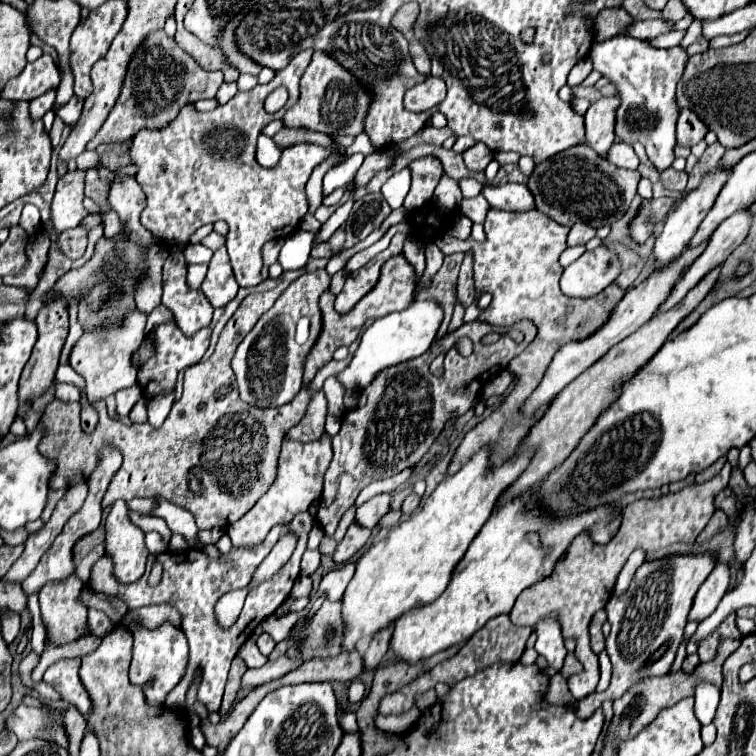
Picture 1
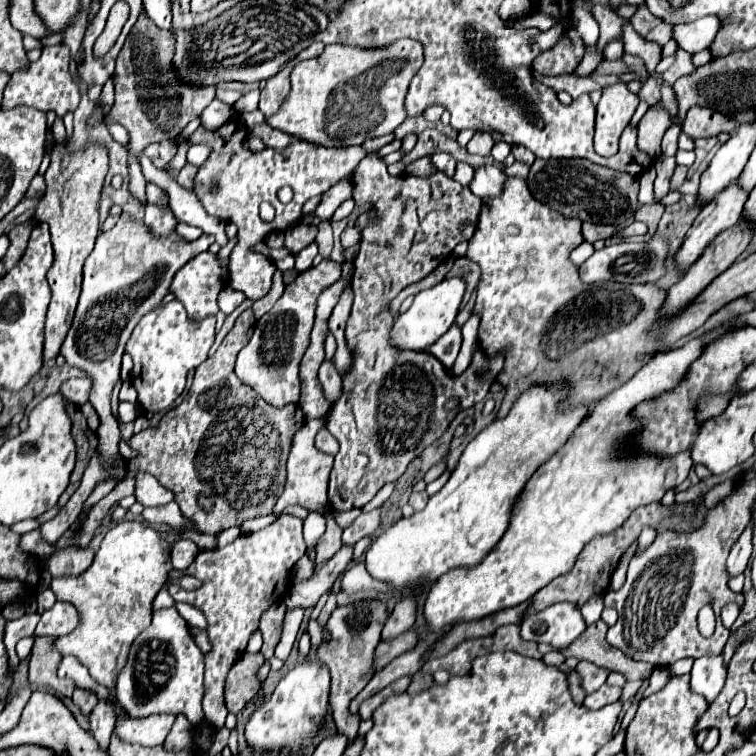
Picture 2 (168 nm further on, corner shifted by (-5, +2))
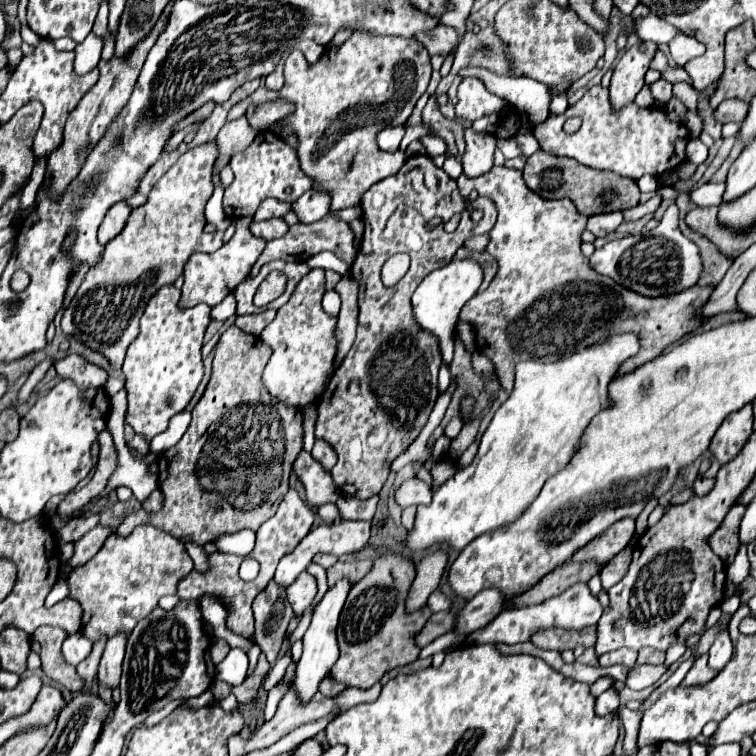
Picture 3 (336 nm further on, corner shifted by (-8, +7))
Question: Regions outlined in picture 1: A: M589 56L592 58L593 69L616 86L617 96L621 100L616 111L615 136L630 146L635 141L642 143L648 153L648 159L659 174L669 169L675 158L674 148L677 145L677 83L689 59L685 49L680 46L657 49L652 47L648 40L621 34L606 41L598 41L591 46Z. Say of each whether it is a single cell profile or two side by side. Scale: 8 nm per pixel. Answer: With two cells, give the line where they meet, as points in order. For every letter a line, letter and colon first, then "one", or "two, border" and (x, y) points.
A: one

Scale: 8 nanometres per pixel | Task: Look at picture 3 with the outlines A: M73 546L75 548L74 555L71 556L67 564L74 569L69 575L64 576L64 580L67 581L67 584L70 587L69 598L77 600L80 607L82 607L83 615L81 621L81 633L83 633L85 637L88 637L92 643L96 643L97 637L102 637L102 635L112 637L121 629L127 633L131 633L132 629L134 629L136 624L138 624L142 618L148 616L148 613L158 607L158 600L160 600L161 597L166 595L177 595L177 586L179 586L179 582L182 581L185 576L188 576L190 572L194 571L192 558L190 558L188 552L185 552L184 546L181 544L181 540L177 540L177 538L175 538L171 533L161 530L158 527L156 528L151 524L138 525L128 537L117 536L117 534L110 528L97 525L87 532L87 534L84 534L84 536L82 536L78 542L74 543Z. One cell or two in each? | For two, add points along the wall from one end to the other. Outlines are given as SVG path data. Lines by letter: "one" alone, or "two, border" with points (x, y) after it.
A: two, border (113, 533), (105, 540), (95, 554), (74, 568)

